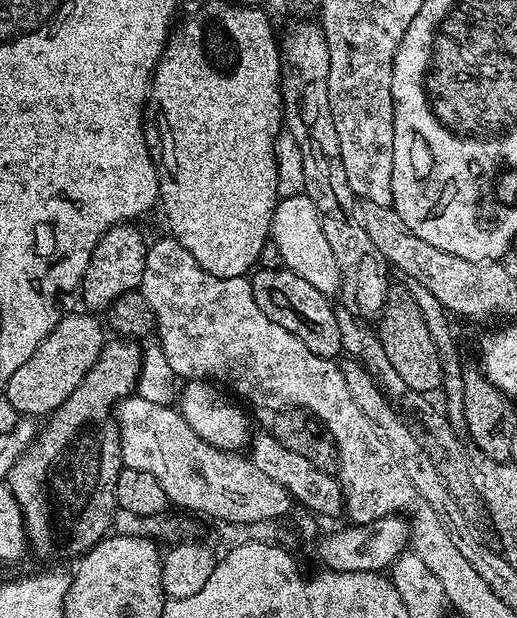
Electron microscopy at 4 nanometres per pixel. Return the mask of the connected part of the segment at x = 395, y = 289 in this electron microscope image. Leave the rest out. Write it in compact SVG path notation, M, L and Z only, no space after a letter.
M391 285L390 291L386 293L386 303L376 322L376 333L392 368L400 372L400 377L404 384L408 384L408 388L431 392L430 390L437 391L441 387L442 365L438 349L432 340L432 332L428 332L428 324L424 324L424 312L420 312L420 304L412 300L405 285Z

